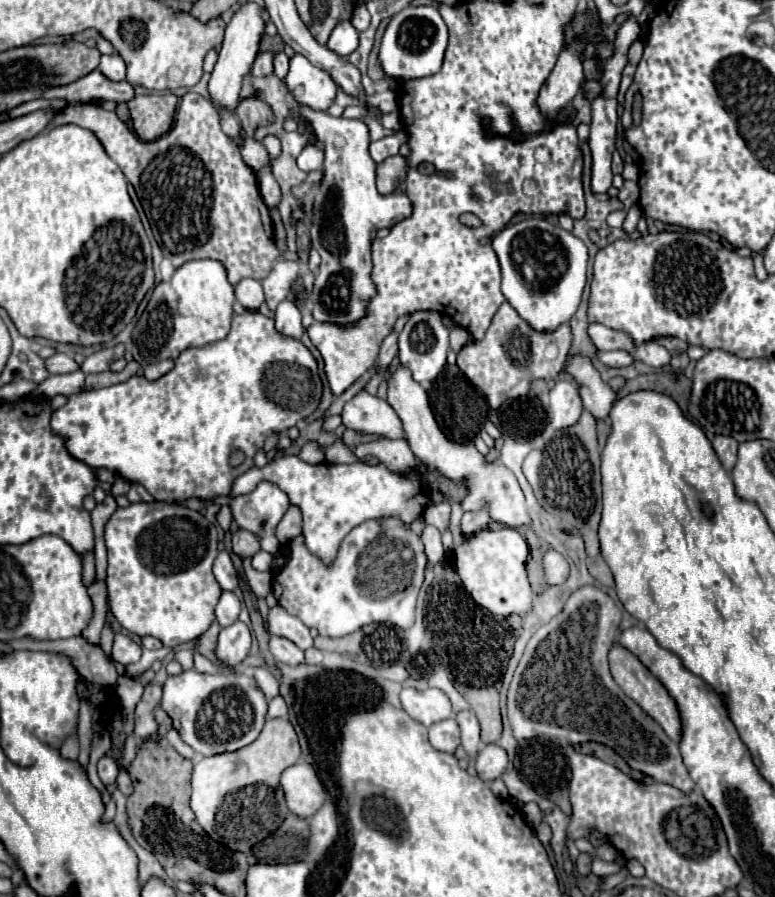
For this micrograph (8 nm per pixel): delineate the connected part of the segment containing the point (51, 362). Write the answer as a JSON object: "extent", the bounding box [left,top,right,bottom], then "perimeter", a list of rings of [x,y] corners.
{"extent":[46,353,80,375],"perimeter":[[[56,353],[46,359],[46,369],[50,371],[50,375],[58,375],[58,373],[74,373],[80,369],[80,365],[70,355]]]}

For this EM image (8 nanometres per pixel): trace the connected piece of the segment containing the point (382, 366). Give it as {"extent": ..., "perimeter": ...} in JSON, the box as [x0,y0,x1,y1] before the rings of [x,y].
{"extent":[376,333,398,373],"perimeter":[[[390,333],[390,335],[384,339],[384,343],[382,343],[382,347],[380,347],[380,355],[378,355],[378,359],[376,359],[376,371],[378,371],[378,373],[386,373],[388,367],[390,367],[390,363],[394,361],[394,357],[396,357],[396,353],[398,353],[398,343],[396,343],[396,339],[398,339],[398,333]]]}

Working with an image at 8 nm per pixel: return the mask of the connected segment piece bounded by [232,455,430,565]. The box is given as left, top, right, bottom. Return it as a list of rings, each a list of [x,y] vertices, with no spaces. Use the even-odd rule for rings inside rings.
[[[278,455],[266,467],[252,467],[234,481],[232,495],[250,493],[260,481],[276,483],[288,497],[290,503],[302,511],[302,537],[310,553],[316,553],[324,565],[332,565],[340,549],[340,541],[364,521],[380,521],[384,517],[396,517],[404,525],[412,525],[418,517],[424,515],[424,509],[430,505],[430,491],[424,477],[410,469],[404,473],[390,471],[382,461],[378,463],[304,463],[294,455]]]

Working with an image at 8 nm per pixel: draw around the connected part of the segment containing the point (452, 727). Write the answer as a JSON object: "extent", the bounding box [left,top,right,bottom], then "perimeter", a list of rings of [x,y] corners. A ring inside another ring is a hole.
{"extent":[430,719,460,753],"perimeter":[[[444,719],[434,723],[430,729],[430,743],[434,749],[444,751],[444,753],[454,753],[456,747],[460,745],[460,731],[454,719]]]}

